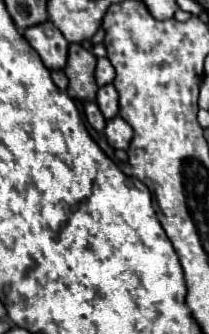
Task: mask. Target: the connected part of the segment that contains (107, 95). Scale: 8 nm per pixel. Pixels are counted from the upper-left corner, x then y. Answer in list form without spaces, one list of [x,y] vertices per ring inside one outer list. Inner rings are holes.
[[[112,84],[102,86],[102,88],[98,90],[96,104],[100,106],[100,110],[102,110],[102,114],[104,114],[106,120],[118,116],[118,92],[116,92],[116,88],[114,88]]]

